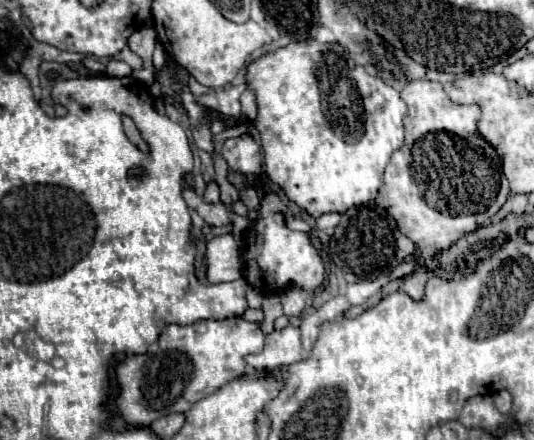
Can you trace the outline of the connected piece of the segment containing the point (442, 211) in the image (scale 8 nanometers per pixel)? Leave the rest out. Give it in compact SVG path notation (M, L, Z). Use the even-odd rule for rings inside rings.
M408 82L400 96L408 106L404 118L406 142L386 166L376 204L398 222L398 230L416 244L422 258L432 258L474 232L490 218L492 208L496 214L502 158L478 134L478 106L450 102L440 82Z

